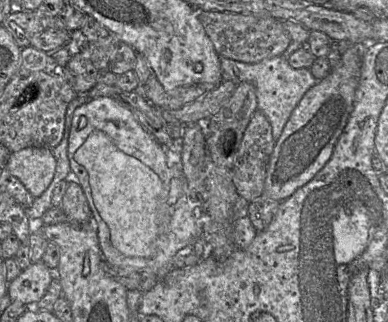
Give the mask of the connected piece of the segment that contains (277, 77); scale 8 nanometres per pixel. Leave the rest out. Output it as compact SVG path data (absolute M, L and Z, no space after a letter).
M282 55L252 64L220 57L220 64L223 79L232 81L236 85L249 82L254 86L257 110L261 111L269 121L274 142L279 140L284 126L304 94L317 83L310 69L292 68L287 58Z

